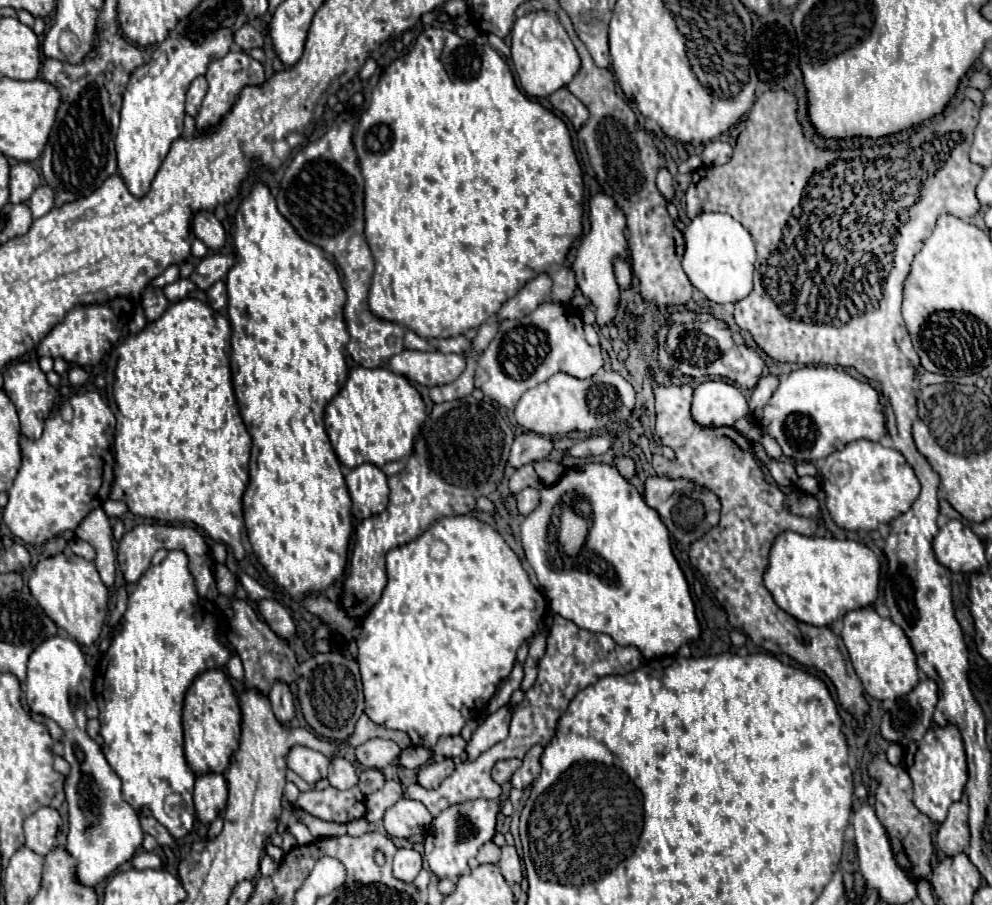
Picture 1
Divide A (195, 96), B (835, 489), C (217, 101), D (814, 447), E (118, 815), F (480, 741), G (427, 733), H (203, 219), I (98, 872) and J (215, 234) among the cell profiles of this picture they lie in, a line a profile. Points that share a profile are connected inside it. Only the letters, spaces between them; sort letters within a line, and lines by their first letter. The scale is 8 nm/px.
A
B
C
D
E I
F
G
H J

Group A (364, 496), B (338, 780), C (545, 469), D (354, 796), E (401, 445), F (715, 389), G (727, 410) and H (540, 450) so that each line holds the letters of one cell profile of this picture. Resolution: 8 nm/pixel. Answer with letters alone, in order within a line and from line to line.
A
B
C
D
E
F G
H

